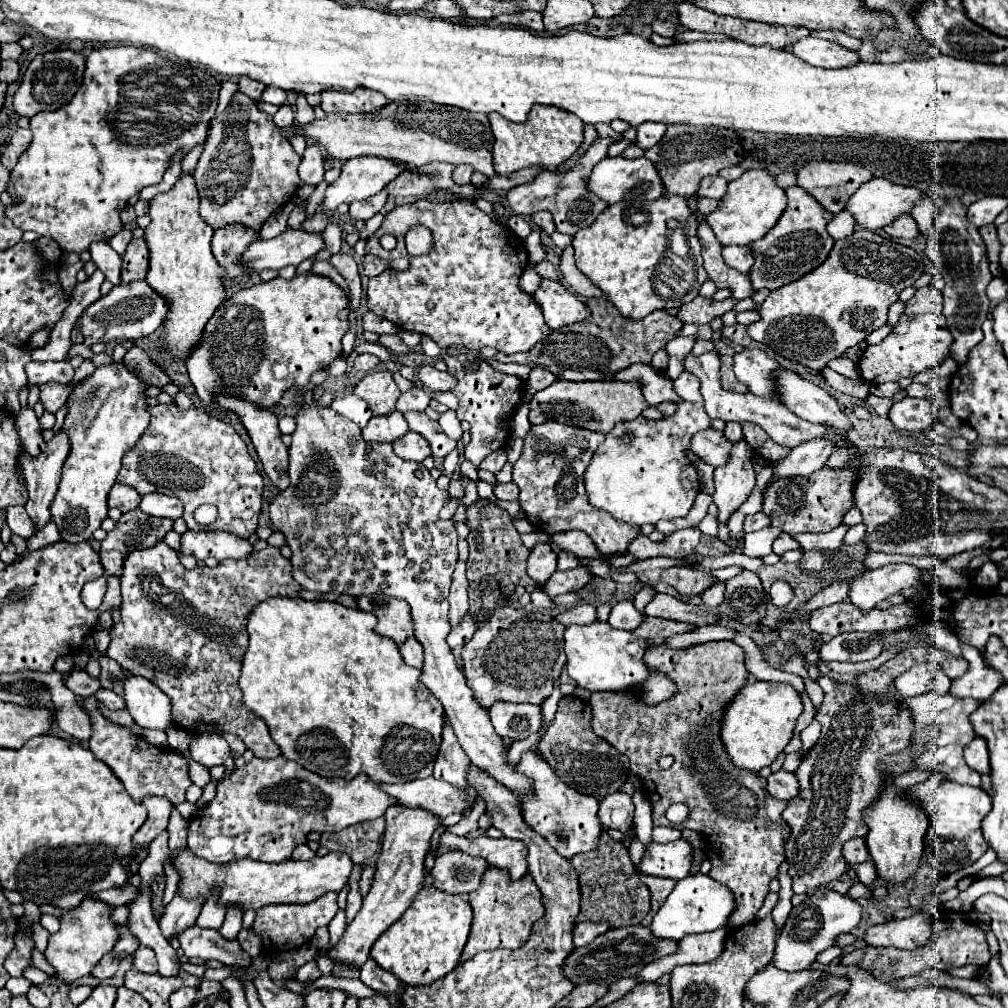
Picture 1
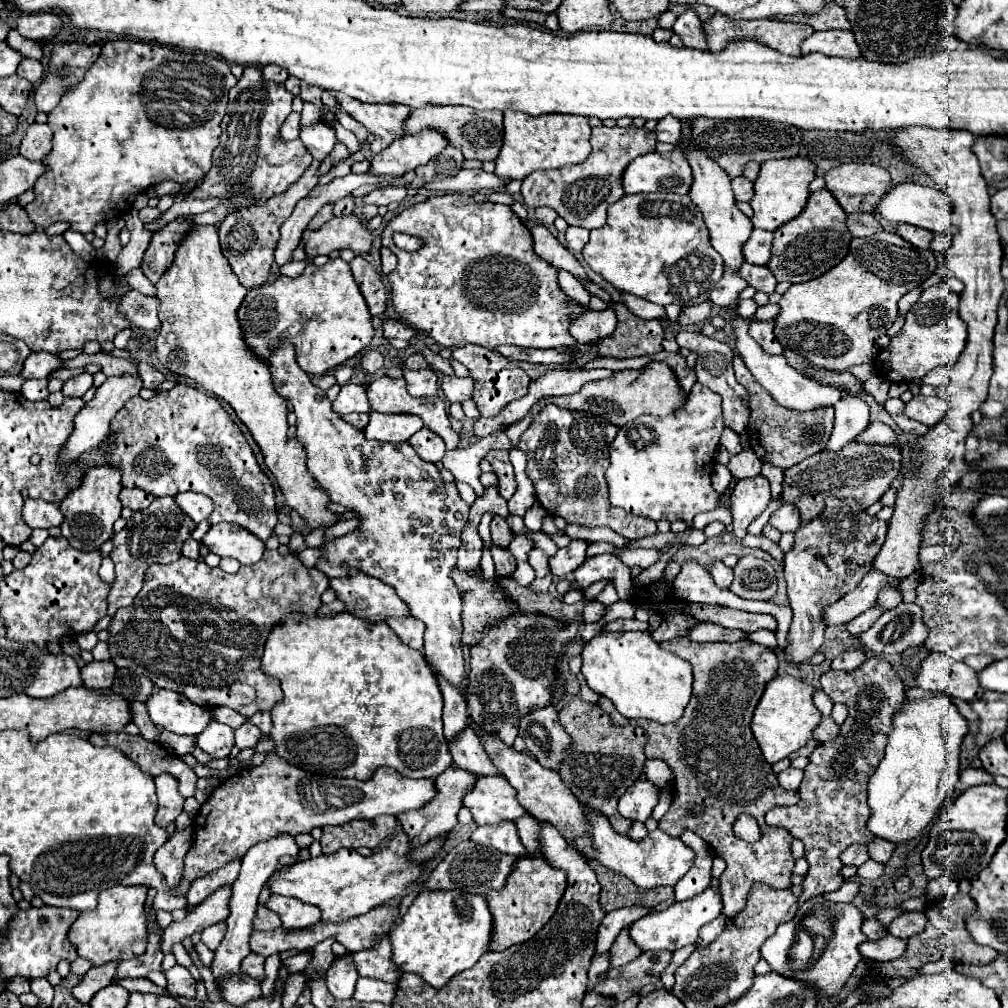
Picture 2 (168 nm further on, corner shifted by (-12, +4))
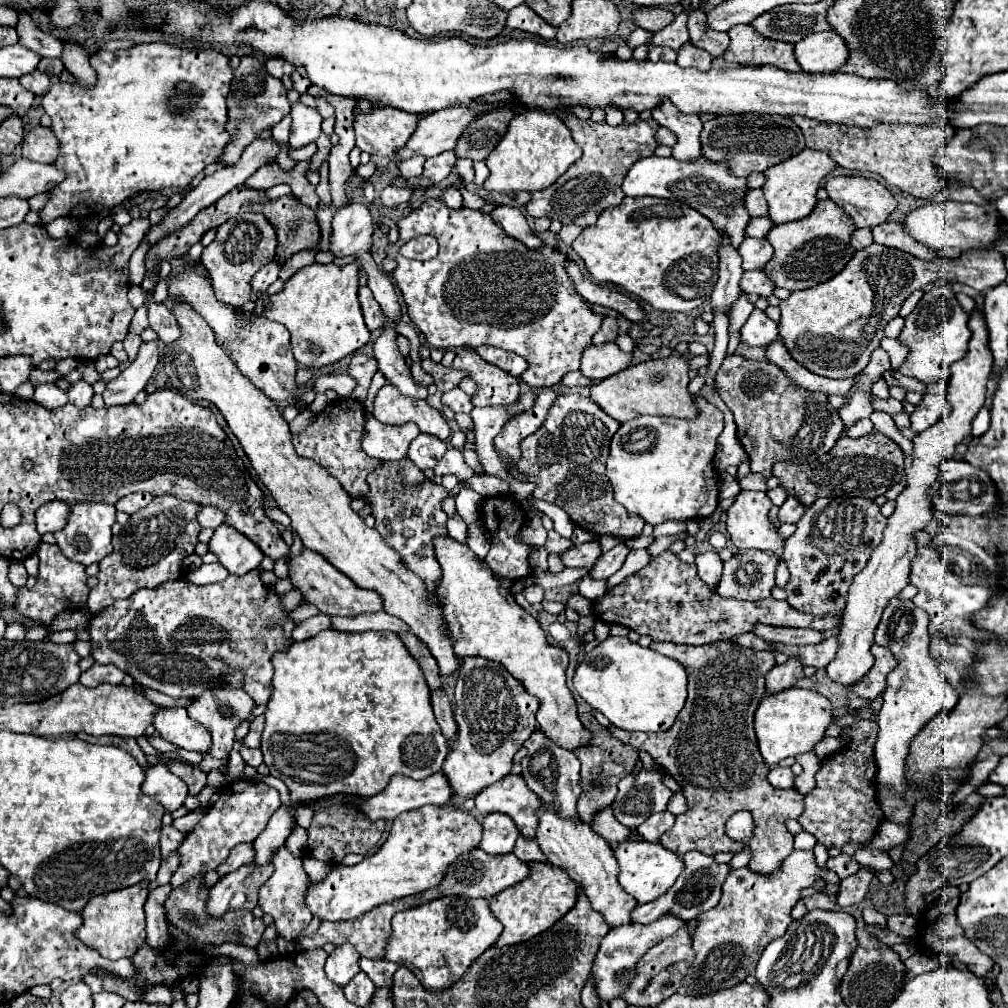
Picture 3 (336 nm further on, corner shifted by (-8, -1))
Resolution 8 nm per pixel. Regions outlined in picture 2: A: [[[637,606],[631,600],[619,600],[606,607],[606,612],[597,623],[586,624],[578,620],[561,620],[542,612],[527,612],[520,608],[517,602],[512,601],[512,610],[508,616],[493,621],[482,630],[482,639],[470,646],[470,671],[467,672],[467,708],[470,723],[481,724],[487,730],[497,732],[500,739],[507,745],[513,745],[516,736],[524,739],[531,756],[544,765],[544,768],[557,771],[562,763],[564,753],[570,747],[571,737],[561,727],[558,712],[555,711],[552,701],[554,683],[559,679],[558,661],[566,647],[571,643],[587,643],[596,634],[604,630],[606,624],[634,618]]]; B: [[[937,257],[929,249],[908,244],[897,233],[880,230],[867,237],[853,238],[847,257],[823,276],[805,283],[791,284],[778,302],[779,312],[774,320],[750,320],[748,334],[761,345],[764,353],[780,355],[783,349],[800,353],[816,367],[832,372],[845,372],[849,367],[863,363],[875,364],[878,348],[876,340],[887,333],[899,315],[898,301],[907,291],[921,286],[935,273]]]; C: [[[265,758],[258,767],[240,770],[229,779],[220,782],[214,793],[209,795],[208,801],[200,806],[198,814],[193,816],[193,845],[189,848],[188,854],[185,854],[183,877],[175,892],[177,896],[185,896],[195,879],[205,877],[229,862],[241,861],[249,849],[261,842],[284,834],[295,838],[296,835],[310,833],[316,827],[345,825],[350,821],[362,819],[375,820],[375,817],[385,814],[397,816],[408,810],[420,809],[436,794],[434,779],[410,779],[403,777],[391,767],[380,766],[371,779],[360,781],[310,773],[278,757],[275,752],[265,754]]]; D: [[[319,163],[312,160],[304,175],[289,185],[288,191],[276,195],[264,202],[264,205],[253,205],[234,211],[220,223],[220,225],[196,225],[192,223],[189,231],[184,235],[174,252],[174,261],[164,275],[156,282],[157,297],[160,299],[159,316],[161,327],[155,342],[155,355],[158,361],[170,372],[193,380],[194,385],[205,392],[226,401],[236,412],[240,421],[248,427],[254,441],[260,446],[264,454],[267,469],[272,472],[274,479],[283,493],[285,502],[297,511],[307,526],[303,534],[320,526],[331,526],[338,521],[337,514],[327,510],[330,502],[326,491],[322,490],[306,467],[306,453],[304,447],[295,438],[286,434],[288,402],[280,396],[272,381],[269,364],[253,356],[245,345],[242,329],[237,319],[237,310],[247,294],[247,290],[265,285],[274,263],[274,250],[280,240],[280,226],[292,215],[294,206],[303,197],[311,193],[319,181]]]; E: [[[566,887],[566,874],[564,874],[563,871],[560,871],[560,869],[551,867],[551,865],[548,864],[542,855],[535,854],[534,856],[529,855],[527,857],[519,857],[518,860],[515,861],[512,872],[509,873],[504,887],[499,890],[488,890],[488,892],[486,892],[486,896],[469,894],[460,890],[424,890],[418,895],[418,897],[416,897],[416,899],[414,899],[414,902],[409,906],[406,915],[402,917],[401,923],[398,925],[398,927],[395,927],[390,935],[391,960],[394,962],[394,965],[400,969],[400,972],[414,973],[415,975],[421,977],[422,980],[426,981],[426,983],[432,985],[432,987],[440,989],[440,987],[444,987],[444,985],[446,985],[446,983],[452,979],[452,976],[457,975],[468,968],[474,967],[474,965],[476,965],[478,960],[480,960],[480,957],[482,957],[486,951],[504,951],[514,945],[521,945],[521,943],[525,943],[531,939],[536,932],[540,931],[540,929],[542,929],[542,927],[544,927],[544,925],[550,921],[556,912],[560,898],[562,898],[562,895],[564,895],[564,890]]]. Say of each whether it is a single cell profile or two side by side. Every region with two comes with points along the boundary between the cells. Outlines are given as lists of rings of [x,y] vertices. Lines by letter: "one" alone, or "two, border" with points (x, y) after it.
A: two, border (550, 704), (532, 707), (526, 712), (515, 725), (518, 735)
B: two, border (773, 320), (773, 335), (783, 348)
C: one
D: two, border (217, 226), (221, 252), (236, 278), (247, 289)
E: two, border (485, 896), (484, 898), (491, 914), (489, 950)

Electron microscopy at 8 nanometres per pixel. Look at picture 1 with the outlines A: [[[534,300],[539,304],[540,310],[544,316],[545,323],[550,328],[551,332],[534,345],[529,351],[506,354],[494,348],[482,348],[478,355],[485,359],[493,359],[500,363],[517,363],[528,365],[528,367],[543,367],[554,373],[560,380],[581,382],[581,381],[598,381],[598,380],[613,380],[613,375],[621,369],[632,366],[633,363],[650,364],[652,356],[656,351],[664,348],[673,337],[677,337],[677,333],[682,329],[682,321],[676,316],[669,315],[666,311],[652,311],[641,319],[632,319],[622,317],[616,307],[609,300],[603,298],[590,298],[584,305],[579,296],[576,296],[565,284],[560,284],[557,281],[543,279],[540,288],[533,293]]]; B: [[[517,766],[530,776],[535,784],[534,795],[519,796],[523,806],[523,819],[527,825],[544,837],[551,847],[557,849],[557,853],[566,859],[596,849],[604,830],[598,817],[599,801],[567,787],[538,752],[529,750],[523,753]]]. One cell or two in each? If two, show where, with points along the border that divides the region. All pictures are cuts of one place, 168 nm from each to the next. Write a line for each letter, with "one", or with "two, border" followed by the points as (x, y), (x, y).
A: two, border (586, 304), (590, 312), (590, 318), (584, 323), (568, 324), (565, 327), (551, 330)
B: one

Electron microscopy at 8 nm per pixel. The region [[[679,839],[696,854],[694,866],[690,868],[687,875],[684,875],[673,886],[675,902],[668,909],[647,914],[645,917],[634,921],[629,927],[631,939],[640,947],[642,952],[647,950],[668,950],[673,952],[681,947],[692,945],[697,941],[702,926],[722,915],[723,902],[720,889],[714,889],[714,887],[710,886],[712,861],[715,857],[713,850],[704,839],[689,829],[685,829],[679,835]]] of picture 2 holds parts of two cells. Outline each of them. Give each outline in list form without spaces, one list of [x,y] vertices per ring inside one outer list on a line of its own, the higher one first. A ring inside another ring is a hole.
[[[685,829],[685,831],[679,835],[679,839],[681,839],[689,849],[694,851],[696,857],[694,866],[690,868],[687,875],[684,875],[684,877],[679,879],[673,886],[675,902],[685,901],[708,889],[711,885],[712,861],[715,857],[708,843],[700,838],[699,835],[693,833],[693,831]]]
[[[709,886],[699,895],[685,901],[673,902],[665,911],[647,914],[645,917],[637,919],[629,927],[630,937],[642,952],[647,950],[668,950],[673,952],[696,942],[702,926],[720,917],[722,910],[723,902],[720,889]]]

